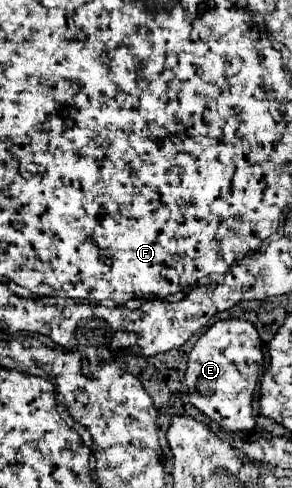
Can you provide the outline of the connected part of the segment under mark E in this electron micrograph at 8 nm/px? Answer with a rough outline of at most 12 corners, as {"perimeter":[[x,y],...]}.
{"perimeter":[[218,320],[188,356],[190,404],[224,432],[254,428],[264,350]]}

